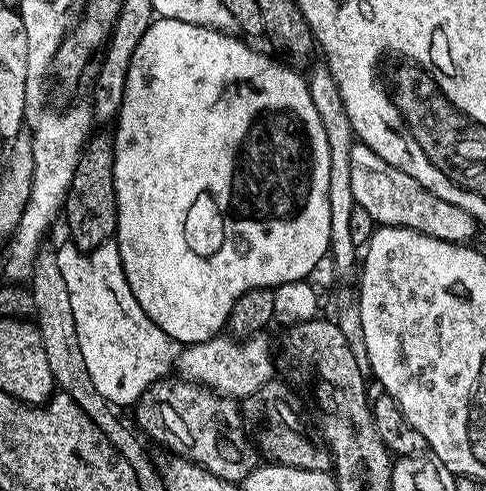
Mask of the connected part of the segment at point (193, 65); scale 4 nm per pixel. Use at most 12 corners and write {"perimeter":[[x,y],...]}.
{"perimeter":[[157,17],[115,240],[178,346],[331,239],[308,80]]}

